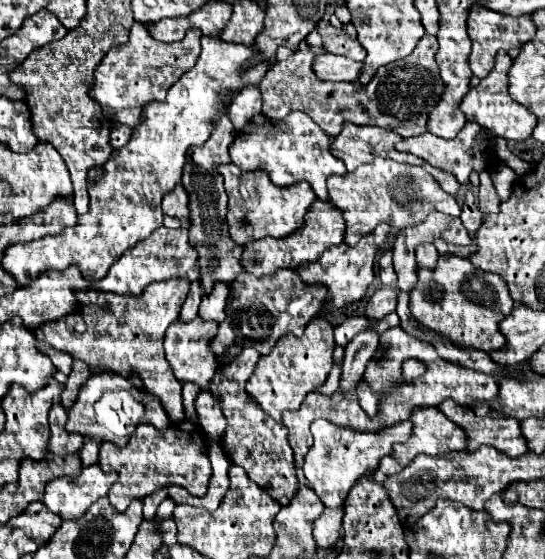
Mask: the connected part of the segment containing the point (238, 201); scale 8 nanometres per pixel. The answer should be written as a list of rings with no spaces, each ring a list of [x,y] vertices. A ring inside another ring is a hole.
[[[222,164],[218,172],[224,178],[224,188],[228,194],[228,226],[230,236],[236,244],[244,246],[250,240],[260,240],[266,236],[272,238],[284,238],[296,228],[302,226],[304,214],[308,212],[310,204],[316,200],[310,184],[298,182],[290,188],[278,188],[276,184],[270,184],[270,178],[266,172],[242,172],[236,164]]]

